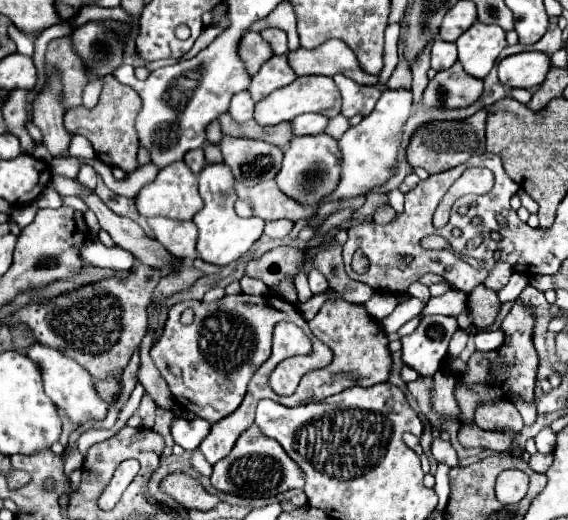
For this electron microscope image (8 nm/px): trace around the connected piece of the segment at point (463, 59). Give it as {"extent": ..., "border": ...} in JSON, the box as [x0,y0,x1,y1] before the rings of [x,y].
{"extent":[458,24,506,78],"border":[[[472,24],[458,40],[458,60],[474,78],[484,78],[506,48],[506,32],[494,24]]]}

